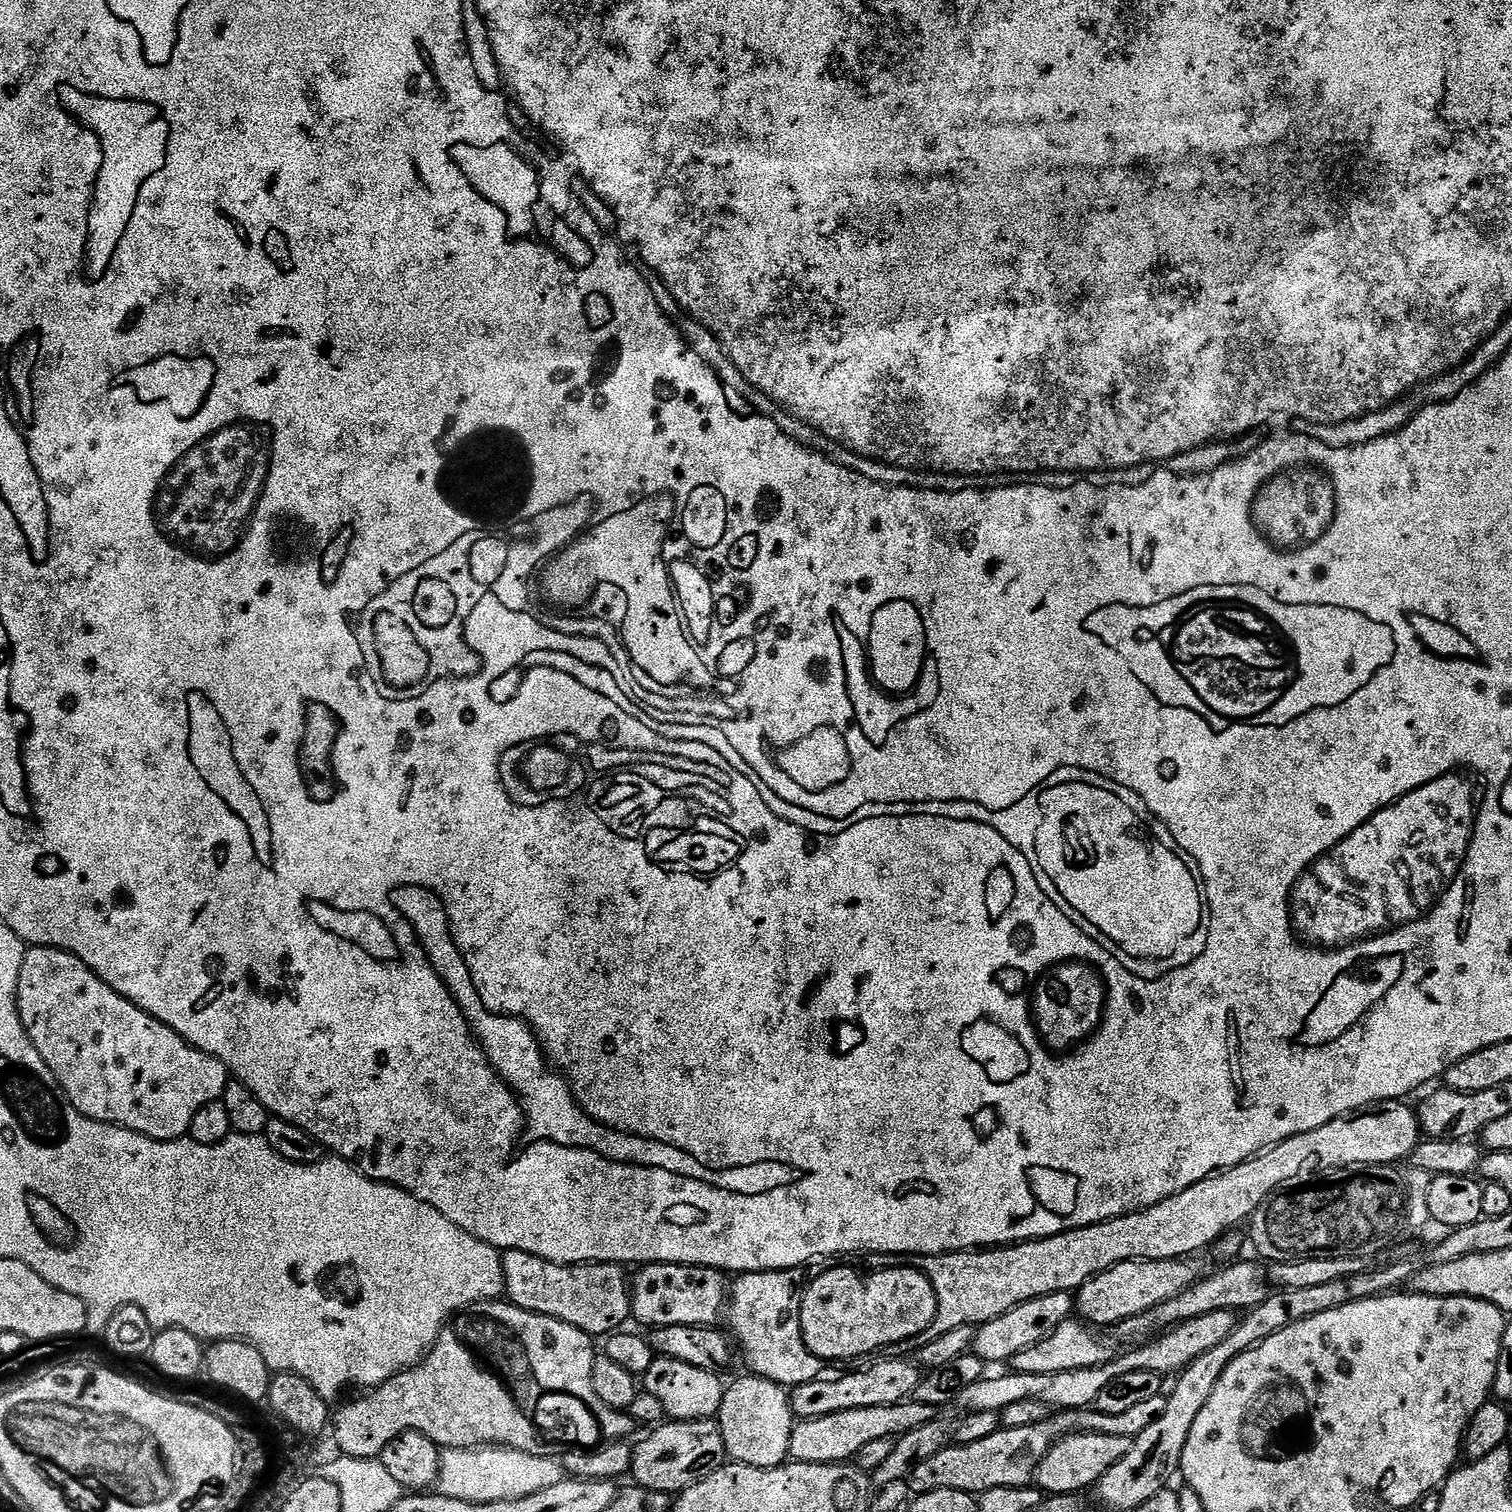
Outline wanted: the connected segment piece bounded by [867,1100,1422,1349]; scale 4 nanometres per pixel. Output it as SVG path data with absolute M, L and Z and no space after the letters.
M1383 1100L1381 1104L1363 1109L1355 1114L1339 1116L1318 1130L1298 1134L1286 1142L1276 1144L1263 1154L1252 1157L1238 1166L1207 1176L1202 1182L1190 1186L1186 1191L1174 1194L1152 1208L1143 1212L1132 1212L1128 1216L1119 1216L1105 1224L1091 1224L1085 1228L1075 1228L1057 1236L1047 1236L1045 1240L1026 1240L1011 1246L997 1246L991 1250L969 1250L967 1252L945 1252L942 1256L902 1256L872 1254L867 1257L869 1269L916 1268L933 1284L937 1292L937 1316L932 1325L914 1340L917 1349L926 1346L926 1342L935 1342L949 1330L958 1330L958 1326L967 1324L979 1326L1006 1314L1022 1302L1042 1298L1055 1292L1075 1293L1087 1280L1100 1272L1110 1270L1114 1265L1131 1260L1179 1260L1195 1257L1195 1252L1203 1248L1210 1249L1239 1224L1251 1221L1252 1215L1262 1206L1262 1202L1276 1191L1293 1182L1311 1180L1333 1170L1351 1170L1361 1166L1396 1166L1399 1160L1407 1161L1422 1139L1420 1117L1404 1100Z

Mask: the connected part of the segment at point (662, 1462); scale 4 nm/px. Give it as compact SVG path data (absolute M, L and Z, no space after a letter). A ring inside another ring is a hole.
M715 1419L710 1420L673 1420L665 1422L649 1431L648 1437L632 1450L631 1479L635 1483L650 1490L679 1494L690 1486L702 1482L710 1474L717 1472L724 1465L727 1457L726 1446L723 1444L722 1430Z

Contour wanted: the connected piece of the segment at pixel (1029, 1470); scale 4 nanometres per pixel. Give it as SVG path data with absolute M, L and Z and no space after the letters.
M1161 1394L1141 1402L1139 1406L1133 1406L1131 1410L1125 1410L1122 1414L1102 1414L1095 1410L1060 1410L1034 1426L1001 1427L1000 1431L990 1434L990 1438L982 1438L982 1442L956 1442L943 1448L938 1454L921 1460L906 1484L913 1488L916 1496L924 1496L934 1490L962 1490L979 1494L994 1490L994 1486L1026 1488L1035 1481L1036 1471L1044 1455L1062 1437L1073 1436L1075 1432L1093 1432L1135 1438L1166 1414L1167 1405L1167 1395Z

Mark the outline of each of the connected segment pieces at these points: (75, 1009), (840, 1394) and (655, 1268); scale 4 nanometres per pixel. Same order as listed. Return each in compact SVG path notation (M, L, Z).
M32 946L25 951L22 970L18 974L16 1005L20 1011L20 1021L28 1032L30 1042L34 1042L38 1054L42 1054L42 1062L46 1062L46 1066L50 1066L54 1078L60 1083L65 1098L82 1115L91 1120L97 1120L103 1124L116 1124L126 1130L134 1130L151 1140L178 1140L188 1136L190 1122L194 1122L194 1114L198 1114L198 1110L202 1110L202 1106L221 1099L224 1095L225 1086L230 1082L228 1067L221 1060L192 1047L170 1026L158 1022L158 1018L146 1014L126 998L122 998L122 994L118 994L110 986L106 986L106 982L102 982L102 978L95 976L77 956L63 952L61 948Z
M908 1358L883 1359L873 1368L864 1368L861 1372L848 1372L837 1380L821 1378L809 1384L799 1384L790 1392L793 1415L800 1420L809 1420L826 1414L838 1414L842 1410L899 1404L909 1399L916 1391L922 1375L921 1369Z
M646 1264L639 1269L640 1272L630 1284L632 1293L631 1319L645 1324L648 1330L665 1328L666 1326L709 1326L721 1319L726 1308L726 1301L730 1296L730 1288L726 1283L725 1273L718 1268L697 1268L695 1264Z

